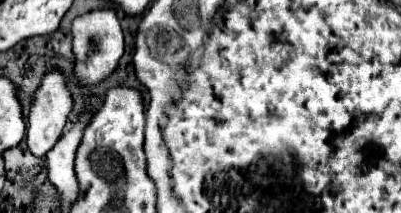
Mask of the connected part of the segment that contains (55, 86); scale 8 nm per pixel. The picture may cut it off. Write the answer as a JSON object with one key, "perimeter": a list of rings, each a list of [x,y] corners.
{"perimeter":[[[50,69],[48,73],[44,73],[38,89],[34,91],[30,115],[28,115],[26,141],[28,141],[30,153],[44,157],[54,147],[54,143],[60,139],[60,135],[64,131],[64,125],[72,113],[72,107],[74,107],[74,97],[72,97],[72,91],[66,83],[66,75],[60,69]]]}

